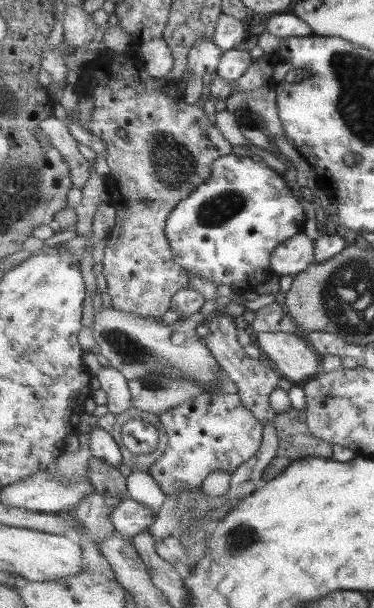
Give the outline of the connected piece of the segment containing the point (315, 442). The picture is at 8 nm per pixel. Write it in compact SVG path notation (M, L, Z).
M298 409L276 416L274 425L280 446L278 454L265 470L264 483L280 476L294 461L306 457L332 458L335 445L312 434L304 418L304 411Z

